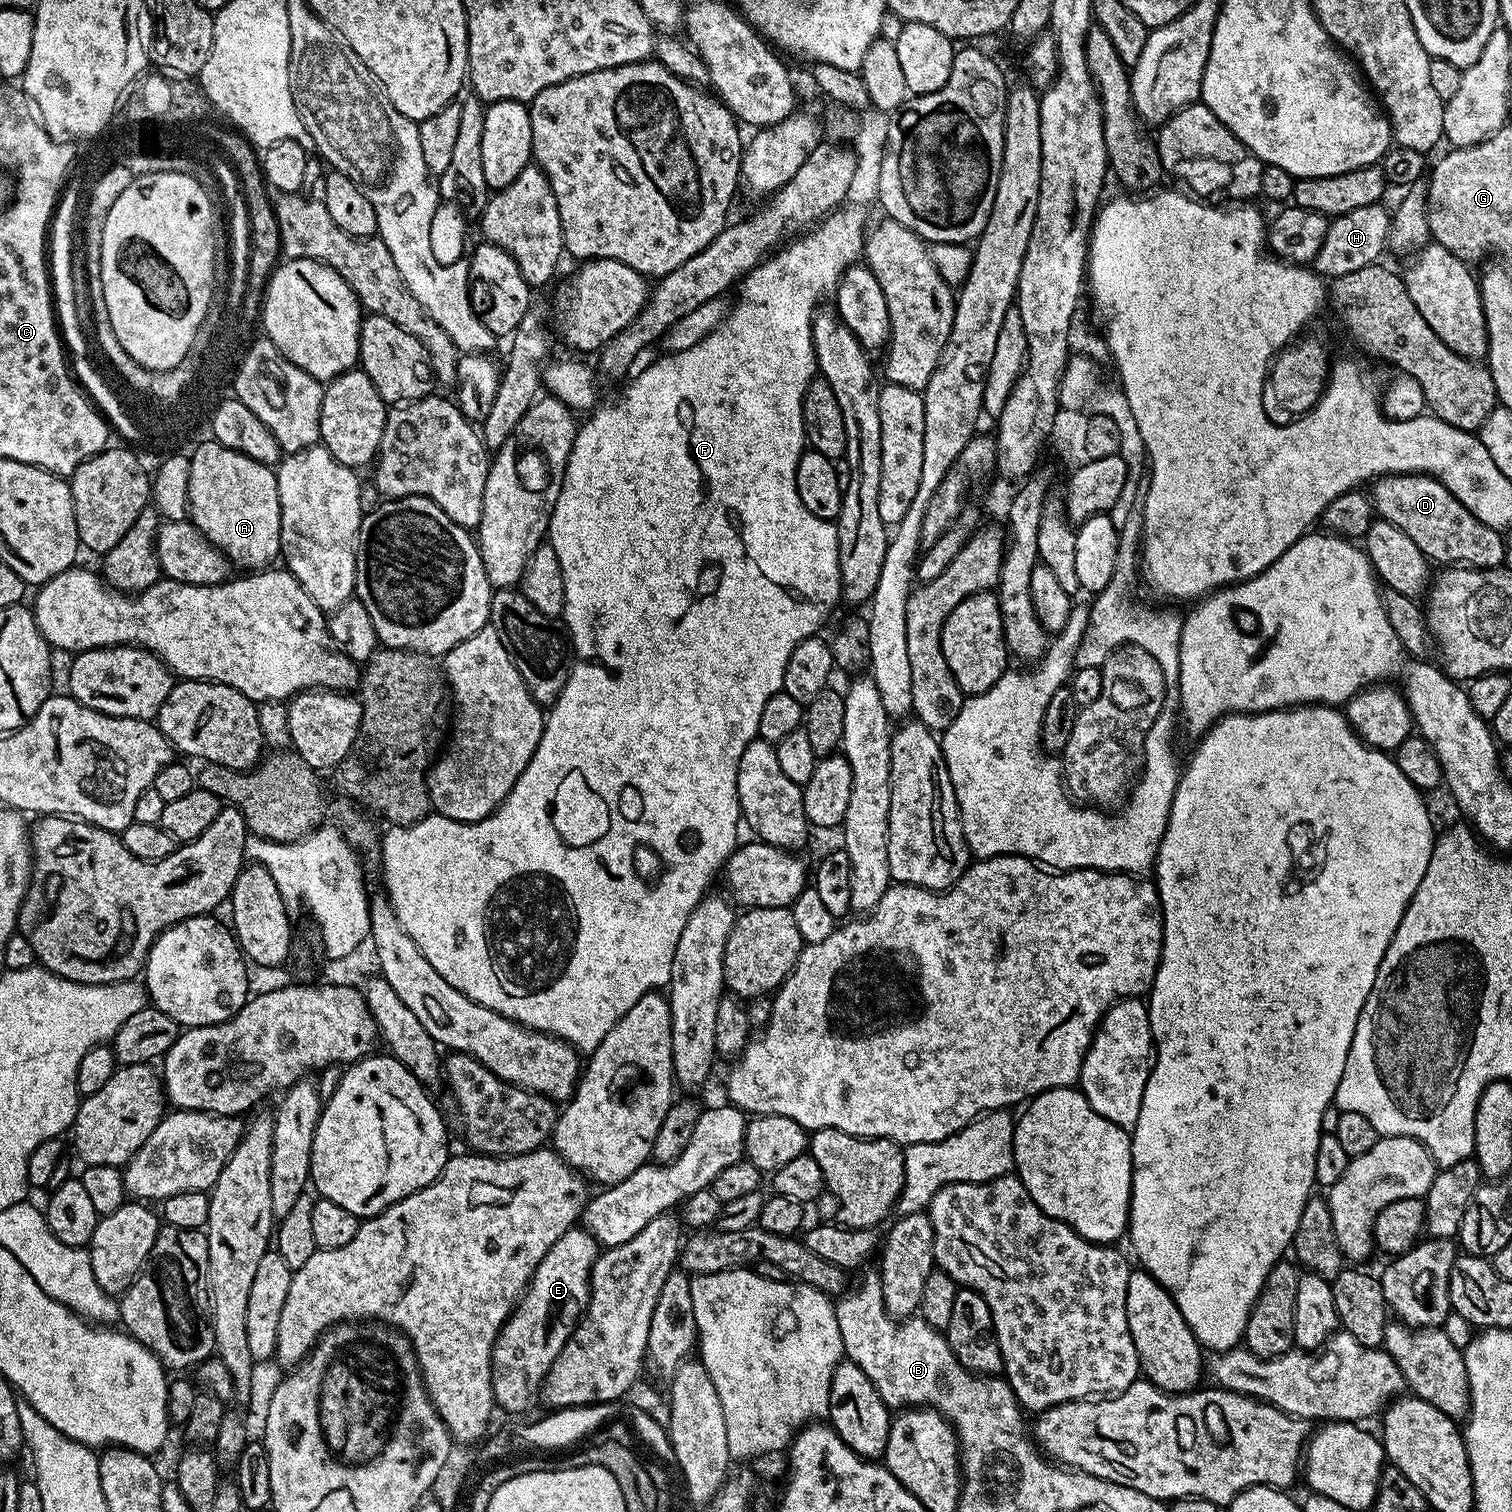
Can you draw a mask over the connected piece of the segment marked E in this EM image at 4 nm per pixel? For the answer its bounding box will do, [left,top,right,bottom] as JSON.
[492,1226,602,1412]

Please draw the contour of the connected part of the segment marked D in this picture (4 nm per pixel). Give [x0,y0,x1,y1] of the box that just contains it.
[1370,474,1505,568]

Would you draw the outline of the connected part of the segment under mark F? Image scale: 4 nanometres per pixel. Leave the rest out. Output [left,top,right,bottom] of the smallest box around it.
[378,206,866,1054]

